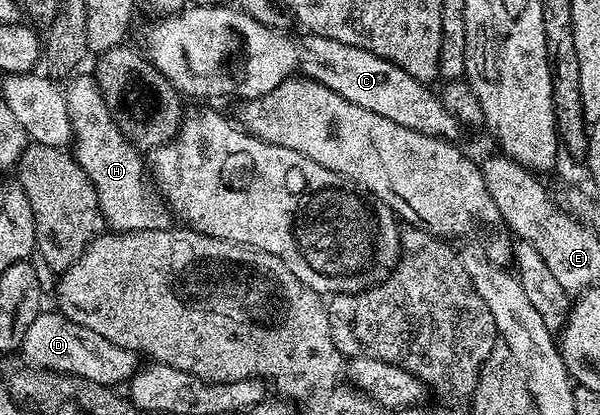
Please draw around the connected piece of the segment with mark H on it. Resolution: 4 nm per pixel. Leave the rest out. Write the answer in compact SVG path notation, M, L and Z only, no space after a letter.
M71 78L70 88L65 88L64 91L70 118L72 154L96 191L103 224L114 233L167 230L171 226L171 212L157 198L152 199L146 192L148 167L143 156L142 159L138 156L141 155L139 148L128 142L114 122L93 78L78 78Z

